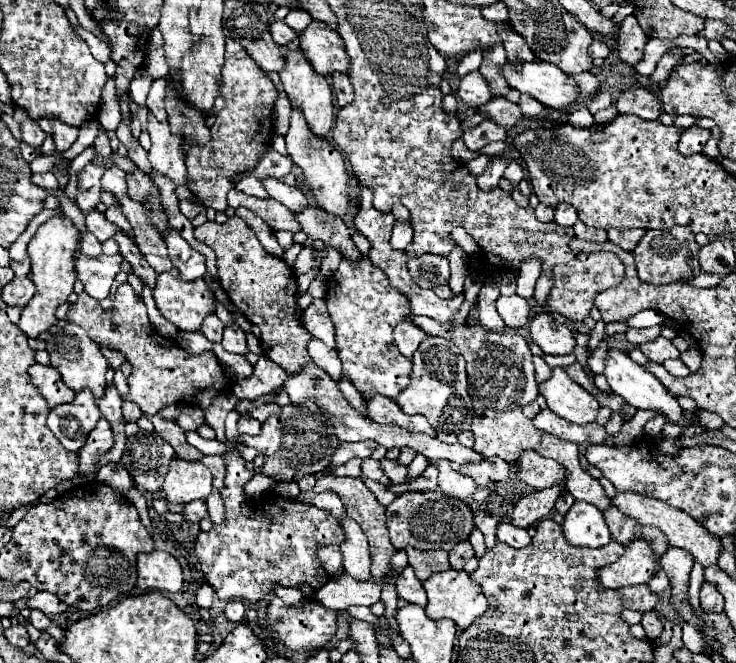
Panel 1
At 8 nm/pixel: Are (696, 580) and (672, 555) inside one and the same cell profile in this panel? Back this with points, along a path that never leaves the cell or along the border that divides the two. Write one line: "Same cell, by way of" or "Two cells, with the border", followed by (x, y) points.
Two cells, with the border (695, 562), (690, 573), (687, 593), (691, 609), (693, 609), (693, 613), (696, 616), (700, 617)

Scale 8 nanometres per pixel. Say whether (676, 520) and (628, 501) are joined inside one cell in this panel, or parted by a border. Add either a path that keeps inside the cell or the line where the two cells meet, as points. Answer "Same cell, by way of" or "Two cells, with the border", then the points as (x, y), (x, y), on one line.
Same cell, by way of (653, 510)

